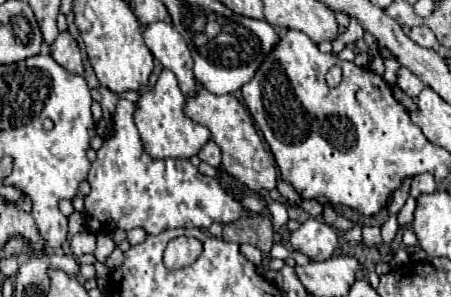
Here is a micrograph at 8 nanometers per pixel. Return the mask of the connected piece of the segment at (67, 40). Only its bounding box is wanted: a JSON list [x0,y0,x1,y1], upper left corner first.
[49,31,83,75]

